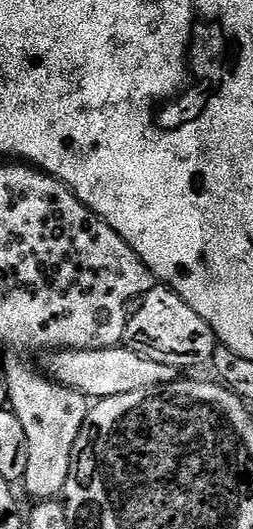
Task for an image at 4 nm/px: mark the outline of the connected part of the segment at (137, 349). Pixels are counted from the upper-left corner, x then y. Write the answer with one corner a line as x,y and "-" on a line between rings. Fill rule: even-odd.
156,286
151,292
141,297
140,303
129,313
126,322
125,347
144,358
164,362
179,370
194,368
197,364
209,365
214,358
216,337
214,331
180,298
172,289
-
139,306
138,309
136,309
-
135,311
135,312
134,312

